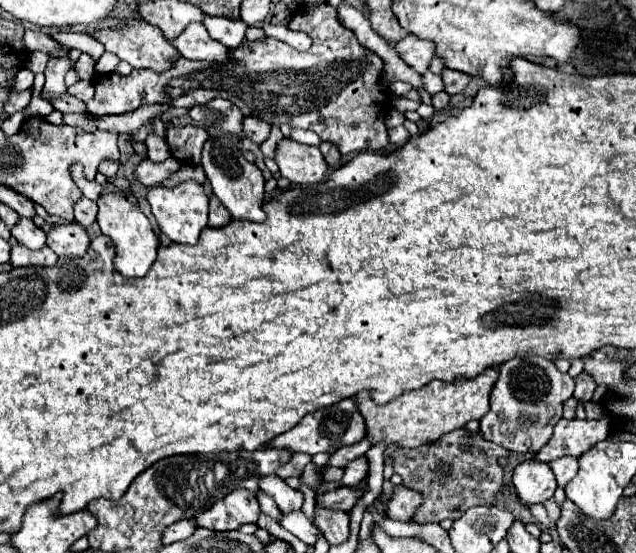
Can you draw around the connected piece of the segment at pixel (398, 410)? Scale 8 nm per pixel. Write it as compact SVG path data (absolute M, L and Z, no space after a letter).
M488 367L472 379L456 377L454 381L432 381L416 391L402 393L386 405L374 403L370 391L360 391L356 395L356 407L366 419L366 429L372 443L386 441L388 445L400 443L402 447L418 447L438 441L442 435L464 427L472 419L482 419L490 407L490 387L494 387L496 381L498 369Z

